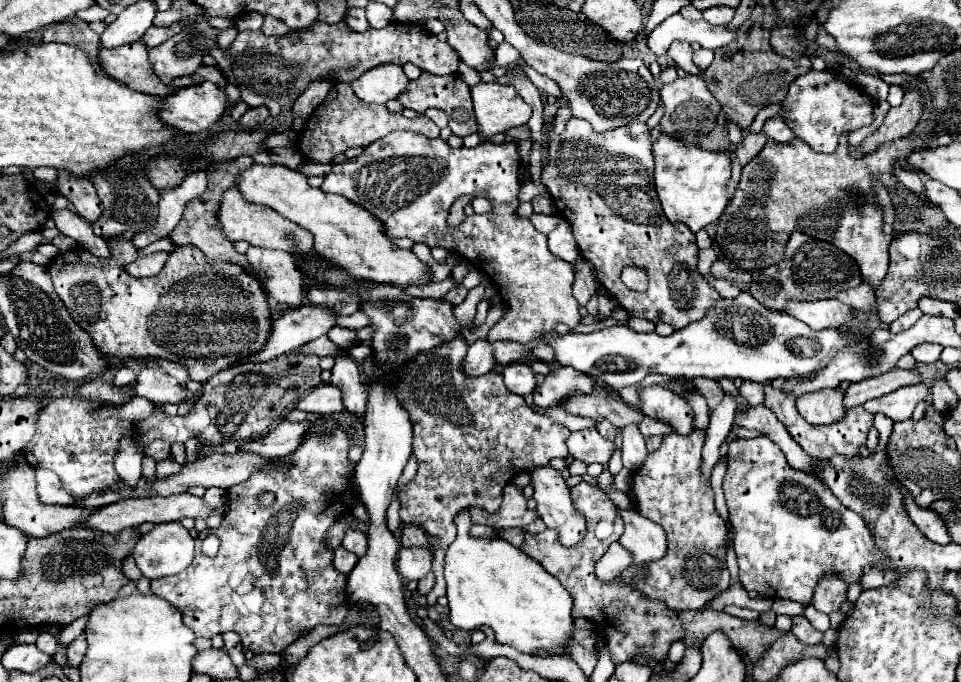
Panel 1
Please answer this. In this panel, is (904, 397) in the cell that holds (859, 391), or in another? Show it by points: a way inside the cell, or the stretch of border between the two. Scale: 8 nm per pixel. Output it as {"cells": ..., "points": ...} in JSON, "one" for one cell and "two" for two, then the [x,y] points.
{"cells":"two","points":[[863,405],[870,400],[875,400],[890,392],[894,392],[898,388],[923,383]]}

